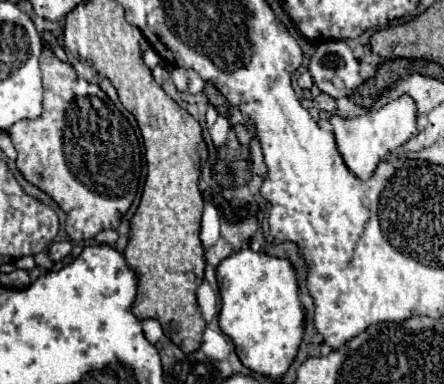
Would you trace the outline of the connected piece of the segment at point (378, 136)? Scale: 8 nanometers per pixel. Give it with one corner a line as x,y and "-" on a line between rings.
402,94
402,96
394,98
392,102
388,102
384,108
368,112
368,114
358,116
358,118
332,116
330,124
334,126
336,144
338,144
338,150
344,158
346,166
350,168
350,172
354,172
362,180
370,178
370,174
374,172
376,164
380,162
380,158
384,154
402,146
406,140
414,138
420,132
416,102
408,94

